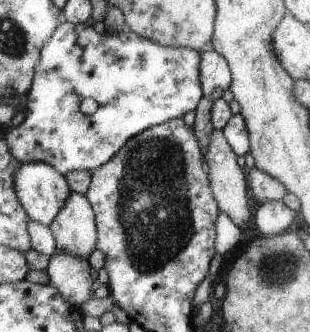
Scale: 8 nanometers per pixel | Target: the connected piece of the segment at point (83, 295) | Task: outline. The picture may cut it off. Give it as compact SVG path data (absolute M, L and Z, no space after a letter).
M57 251L51 256L47 271L49 283L77 309L93 298L94 293L91 293L91 290L95 279L88 259L78 257L74 253Z

